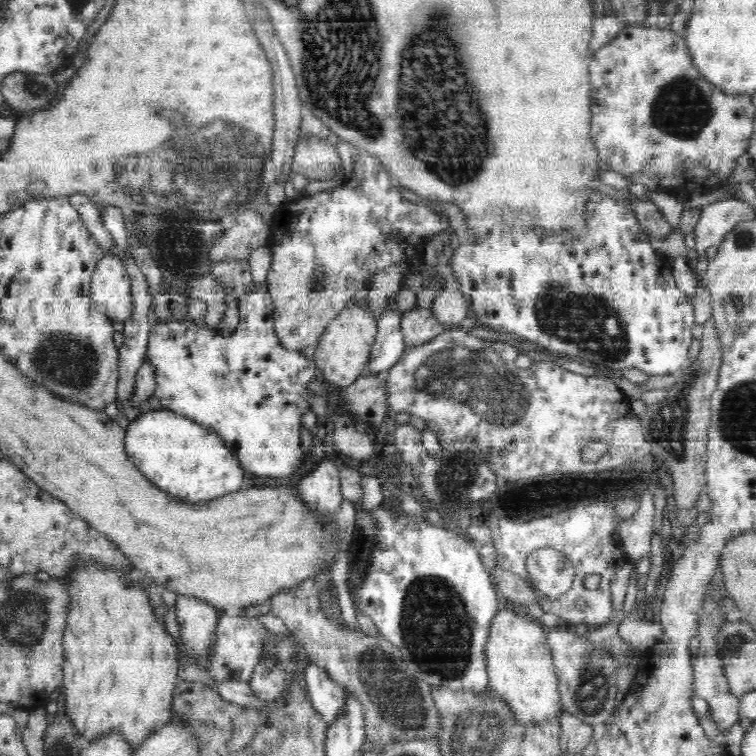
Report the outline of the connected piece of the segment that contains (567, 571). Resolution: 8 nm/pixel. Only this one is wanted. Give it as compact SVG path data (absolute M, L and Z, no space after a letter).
M548 548L532 551L526 559L526 570L530 585L543 597L557 600L573 586L575 573L570 562Z

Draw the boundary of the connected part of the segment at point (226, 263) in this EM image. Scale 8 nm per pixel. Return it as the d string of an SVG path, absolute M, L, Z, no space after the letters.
M228 259L217 262L213 264L213 270L210 273L218 283L222 283L224 293L234 298L245 295L255 287L248 259Z

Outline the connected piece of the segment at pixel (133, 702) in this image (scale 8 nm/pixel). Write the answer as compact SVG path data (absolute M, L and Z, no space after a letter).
M82 564L78 566L72 574L70 574L70 582L68 582L68 604L66 607L67 620L66 628L63 629L63 648L65 660L63 666L63 684L62 690L65 694L64 704L65 712L72 718L73 725L76 726L77 732L81 734L83 740L89 742L95 737L102 736L108 730L120 729L125 739L133 746L135 751L148 734L155 732L172 716L173 696L176 685L180 682L181 667L179 664L179 651L175 646L172 636L166 632L166 626L160 618L156 618L154 614L154 606L150 604L148 594L142 590L140 586L140 578L134 576L120 576L114 570L104 570L100 566L94 564Z

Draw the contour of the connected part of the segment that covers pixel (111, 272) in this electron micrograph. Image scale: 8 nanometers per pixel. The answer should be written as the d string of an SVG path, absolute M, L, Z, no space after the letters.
M104 256L94 269L89 295L113 322L123 323L133 311L131 278L122 259Z

